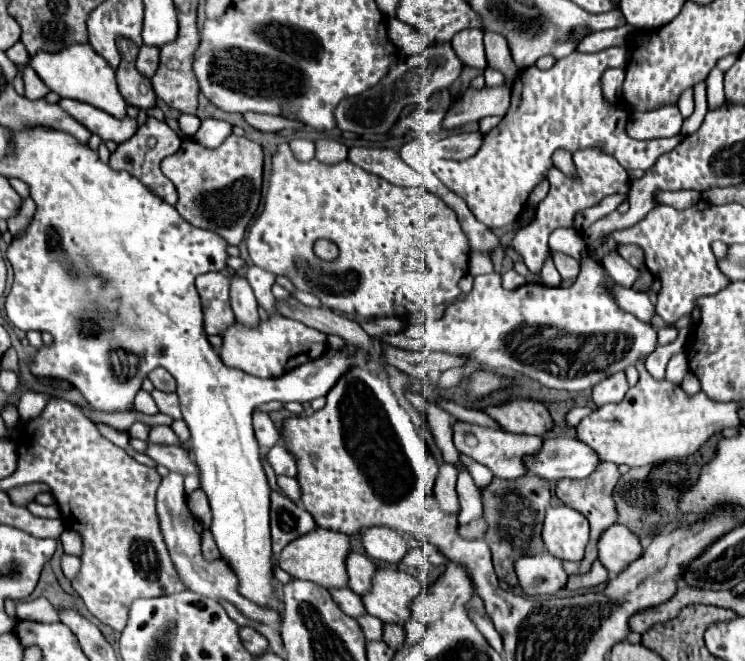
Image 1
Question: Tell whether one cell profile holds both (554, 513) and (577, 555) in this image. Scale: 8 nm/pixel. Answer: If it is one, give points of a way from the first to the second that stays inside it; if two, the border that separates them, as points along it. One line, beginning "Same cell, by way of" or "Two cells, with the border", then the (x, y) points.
Same cell, by way of (577, 554)

